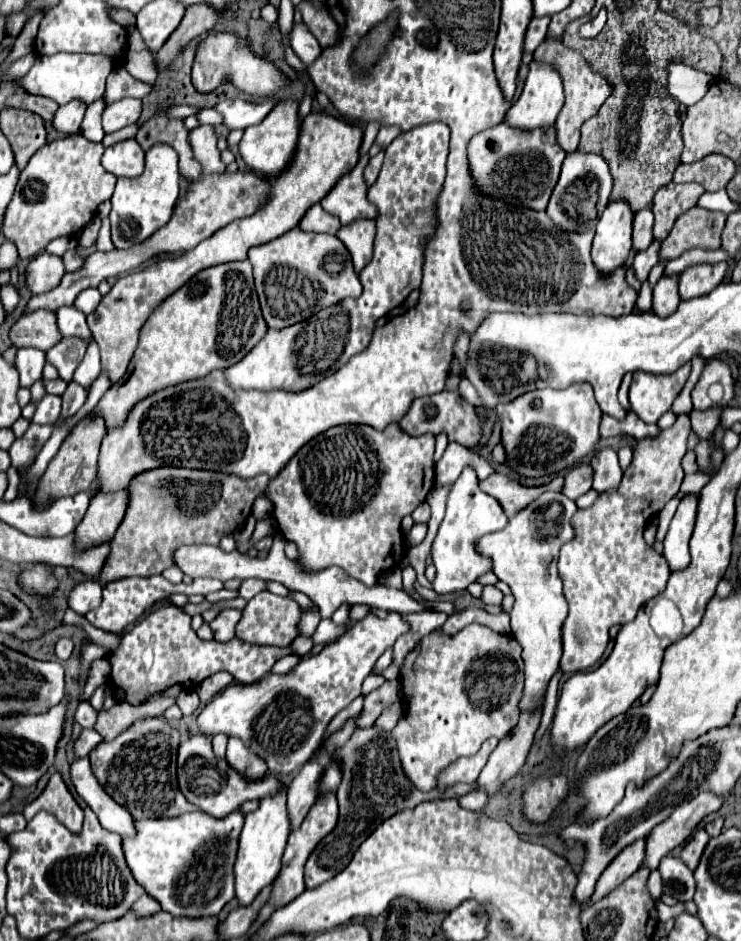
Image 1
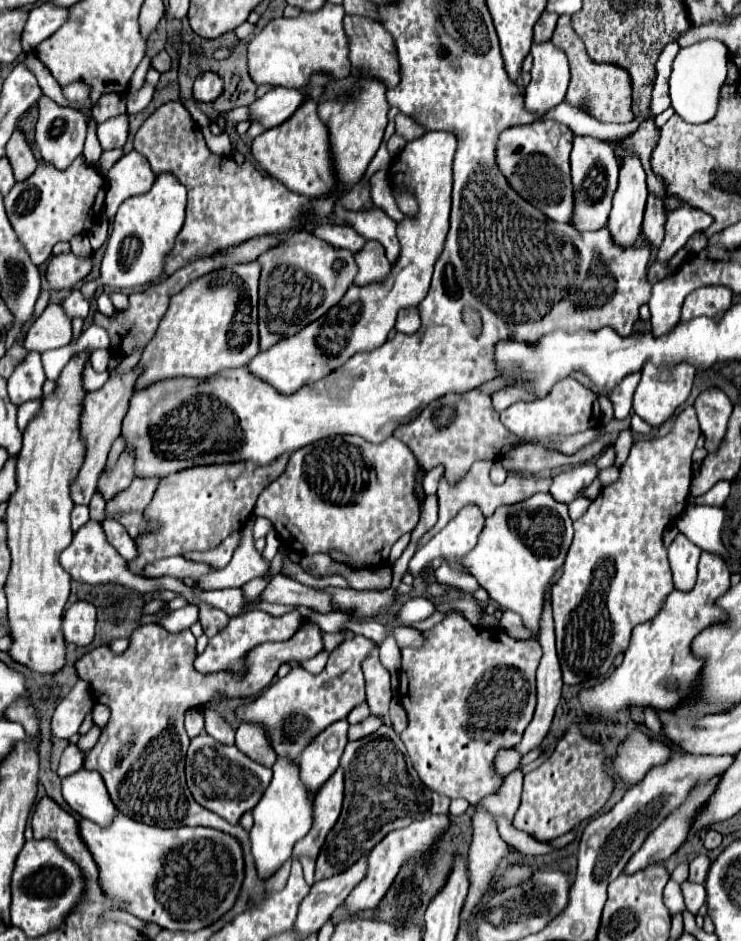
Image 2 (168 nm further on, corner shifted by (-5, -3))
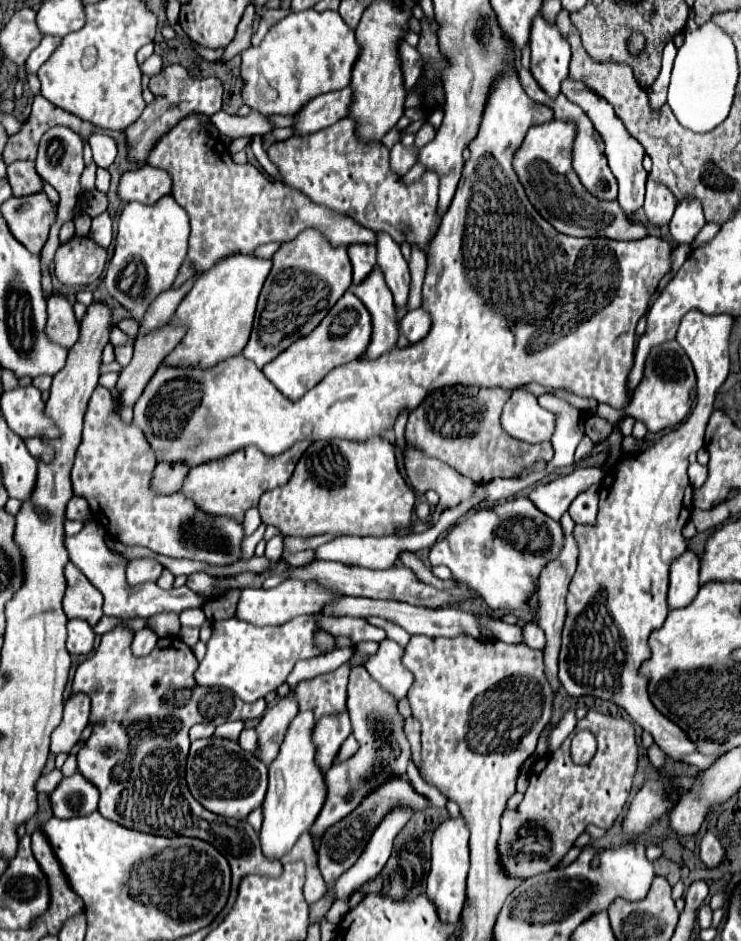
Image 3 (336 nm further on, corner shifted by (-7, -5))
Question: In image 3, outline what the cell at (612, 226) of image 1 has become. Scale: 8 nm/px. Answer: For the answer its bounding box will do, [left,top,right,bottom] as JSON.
[561,78,647,218]

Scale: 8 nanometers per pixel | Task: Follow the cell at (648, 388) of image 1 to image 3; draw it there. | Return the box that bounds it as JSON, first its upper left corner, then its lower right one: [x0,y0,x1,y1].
[623,342,695,432]

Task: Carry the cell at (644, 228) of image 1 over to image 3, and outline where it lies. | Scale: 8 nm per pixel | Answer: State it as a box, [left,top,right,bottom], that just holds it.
[643,180,677,226]

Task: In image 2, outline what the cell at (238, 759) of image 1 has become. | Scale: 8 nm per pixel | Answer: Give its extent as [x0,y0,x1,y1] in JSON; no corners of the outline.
[235,724,277,768]

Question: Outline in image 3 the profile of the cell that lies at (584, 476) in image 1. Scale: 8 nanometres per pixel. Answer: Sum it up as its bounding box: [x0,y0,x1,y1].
[529,468,605,520]

